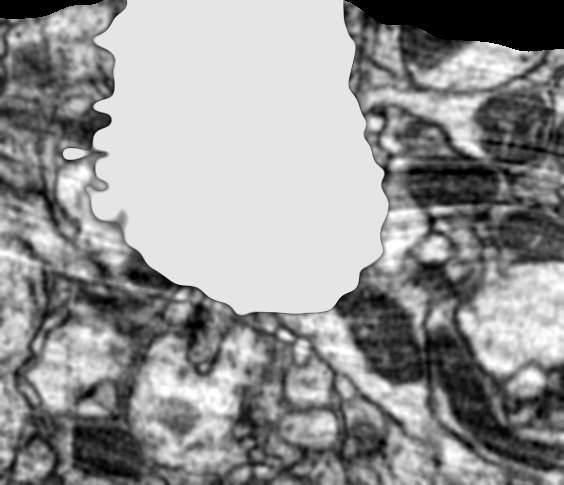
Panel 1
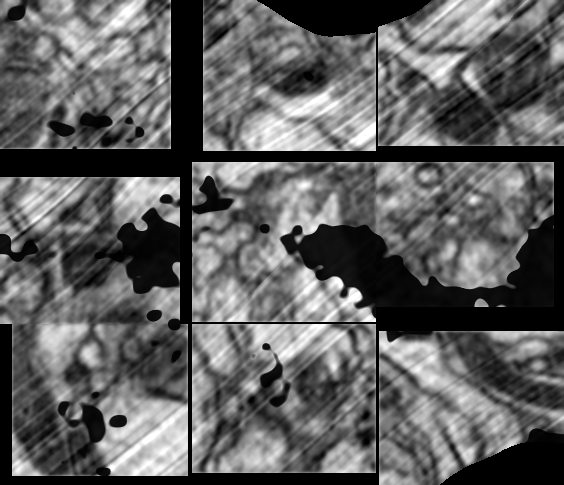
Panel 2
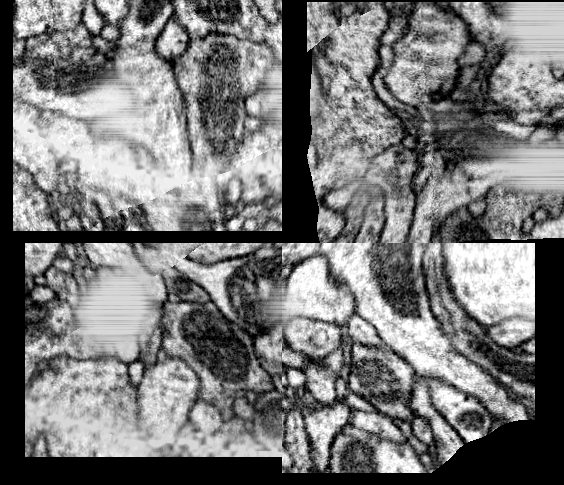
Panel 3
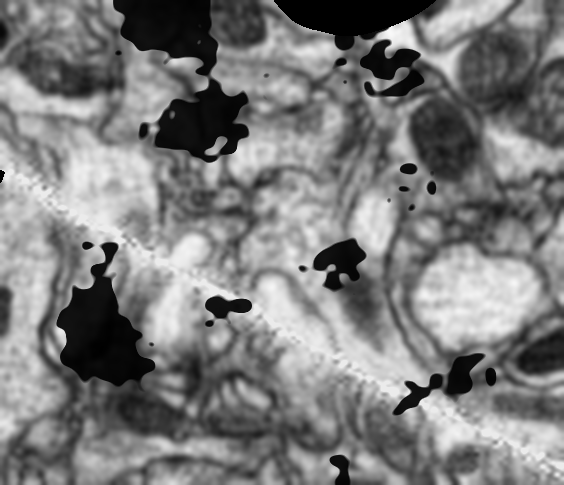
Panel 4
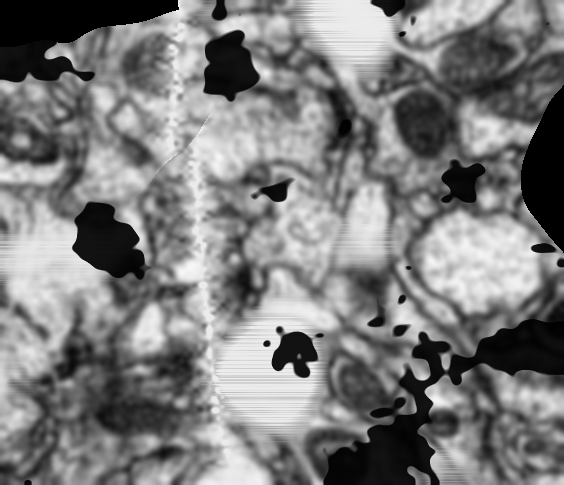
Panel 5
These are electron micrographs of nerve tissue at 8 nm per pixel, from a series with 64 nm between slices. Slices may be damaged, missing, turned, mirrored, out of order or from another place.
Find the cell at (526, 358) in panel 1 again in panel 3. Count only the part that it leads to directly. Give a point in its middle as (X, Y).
(499, 260)

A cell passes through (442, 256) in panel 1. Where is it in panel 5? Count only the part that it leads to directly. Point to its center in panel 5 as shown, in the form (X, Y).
(426, 206)

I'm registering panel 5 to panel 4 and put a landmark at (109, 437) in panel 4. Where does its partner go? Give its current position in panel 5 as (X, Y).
(87, 444)

